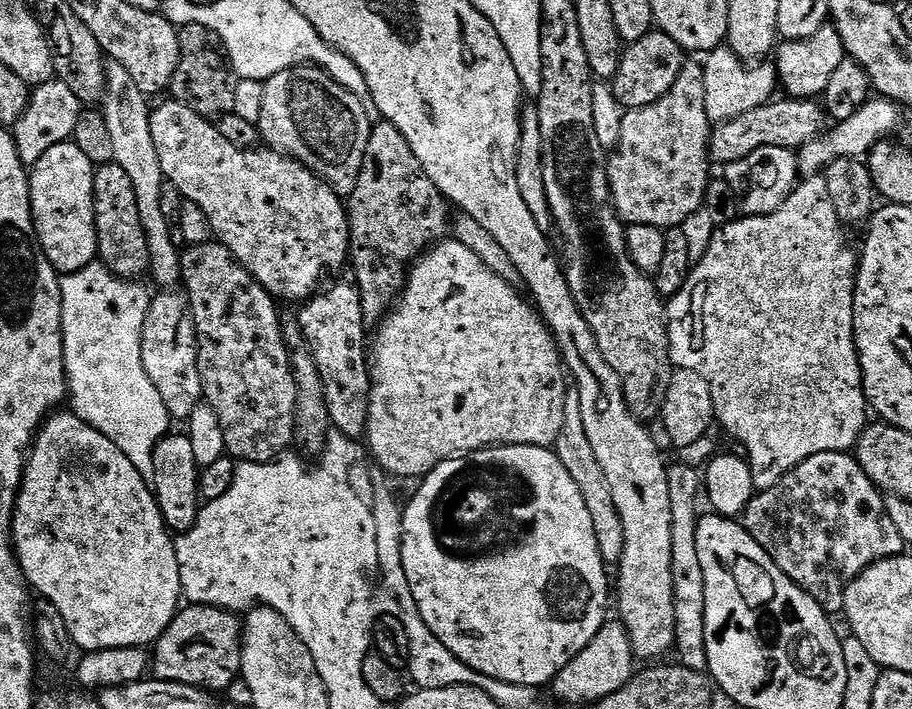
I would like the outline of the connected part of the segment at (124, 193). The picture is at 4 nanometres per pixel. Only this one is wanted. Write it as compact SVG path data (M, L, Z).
M115 162L101 164L94 178L94 210L96 211L96 237L98 238L99 263L105 264L121 280L135 281L150 268L150 250L146 246L146 234L138 214L138 198L134 194L134 182L130 182L126 170Z

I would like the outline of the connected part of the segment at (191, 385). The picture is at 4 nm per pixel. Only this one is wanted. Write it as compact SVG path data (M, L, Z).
M180 290L161 291L164 293L160 297L157 295L148 308L142 334L142 364L146 366L146 374L150 374L150 382L154 382L173 421L186 422L204 400L204 387L200 377L200 351L192 309L187 295L183 291L176 291Z

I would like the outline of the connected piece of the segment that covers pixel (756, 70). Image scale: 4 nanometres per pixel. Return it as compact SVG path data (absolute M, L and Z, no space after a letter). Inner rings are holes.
M727 46L715 48L705 60L708 61L703 61L702 67L706 82L706 114L713 125L725 124L738 118L738 114L758 110L758 106L769 103L777 95L778 77L771 63L756 62L749 66Z

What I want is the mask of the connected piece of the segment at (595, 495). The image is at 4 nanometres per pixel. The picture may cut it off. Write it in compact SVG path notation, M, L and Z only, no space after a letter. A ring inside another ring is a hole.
M575 386L569 387L564 399L562 430L556 439L554 451L562 466L570 470L570 478L574 478L578 491L586 502L586 510L590 510L590 518L594 521L594 538L598 538L598 554L602 554L605 565L619 565L622 550L626 546L626 534L622 534L622 518L618 518L618 506L614 506L614 497L610 494L606 474L602 474L602 466L594 455L594 449L590 447L590 438L586 438L586 426L582 423L580 399Z

